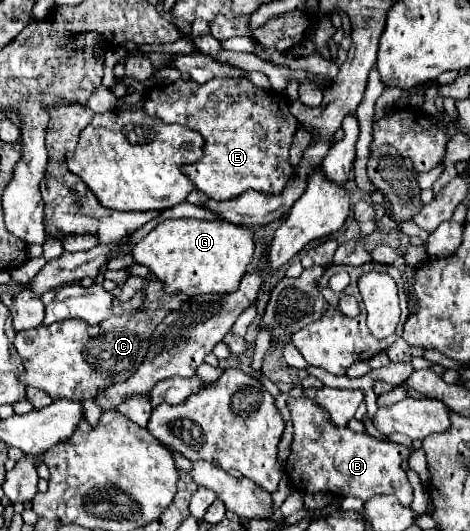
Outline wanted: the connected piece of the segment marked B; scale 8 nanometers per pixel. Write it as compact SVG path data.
M288 399L294 423L292 451L284 463L284 471L298 493L324 491L330 495L358 497L362 501L372 495L396 495L402 505L412 503L412 487L400 467L404 449L398 443L376 439L368 433L354 433L348 427L334 427L326 419L326 411L310 399Z

